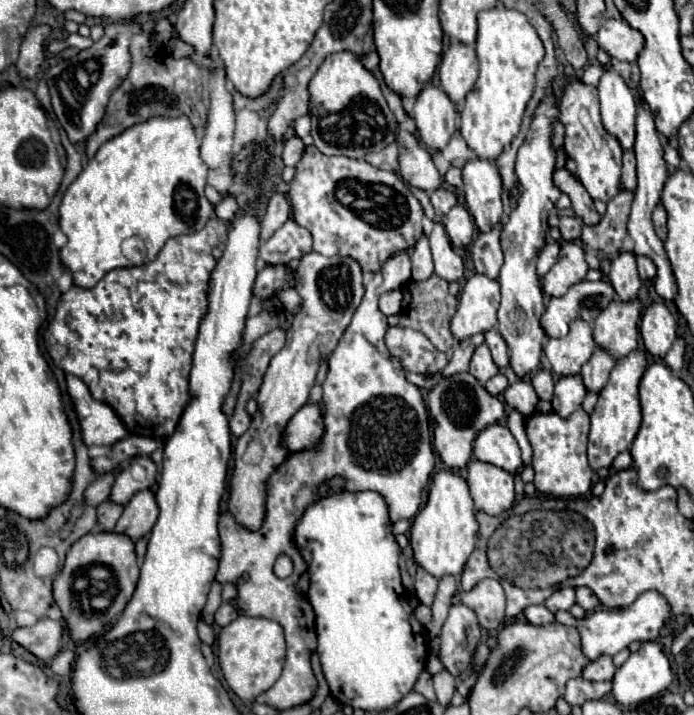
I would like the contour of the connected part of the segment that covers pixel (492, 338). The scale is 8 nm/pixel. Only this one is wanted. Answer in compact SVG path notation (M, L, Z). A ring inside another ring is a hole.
M491 328L491 330L483 332L483 334L485 334L485 344L487 344L487 348L491 350L495 364L497 364L499 368L505 368L505 366L509 364L509 356L507 356L507 344L505 344L505 340L501 338L501 334L499 334L495 328Z

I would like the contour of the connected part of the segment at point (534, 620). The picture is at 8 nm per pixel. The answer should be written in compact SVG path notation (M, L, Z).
M535 604L535 606L527 606L523 610L525 618L529 624L549 624L553 622L553 614L543 606L543 604Z

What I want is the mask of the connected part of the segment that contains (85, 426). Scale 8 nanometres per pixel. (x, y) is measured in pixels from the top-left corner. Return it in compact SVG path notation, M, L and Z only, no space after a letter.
M69 374L67 390L73 398L75 412L81 424L83 442L87 446L113 446L121 438L129 436L117 412L109 404L95 400L85 382L81 382L81 378Z

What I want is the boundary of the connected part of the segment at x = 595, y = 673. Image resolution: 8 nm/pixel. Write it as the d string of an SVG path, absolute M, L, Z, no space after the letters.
M599 656L597 660L593 660L585 670L583 670L583 678L585 680L611 680L615 674L615 664L611 660L611 656Z

